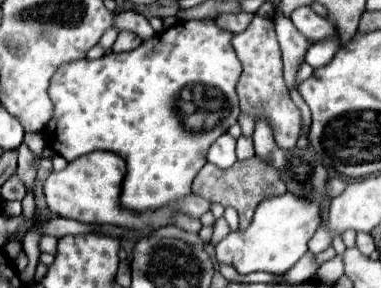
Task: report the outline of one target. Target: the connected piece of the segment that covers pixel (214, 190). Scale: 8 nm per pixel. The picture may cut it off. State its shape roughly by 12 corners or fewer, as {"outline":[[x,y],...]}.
{"outline":[[257,156],[221,170],[205,164],[193,192],[233,206],[239,228],[269,196],[285,194],[279,172]]}

